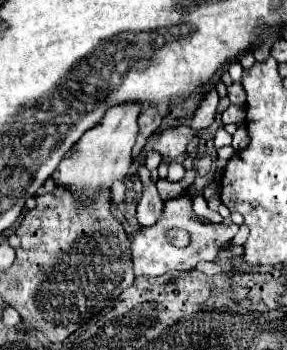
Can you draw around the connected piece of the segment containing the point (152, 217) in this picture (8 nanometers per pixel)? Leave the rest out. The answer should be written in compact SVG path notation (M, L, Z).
M140 164L138 168L138 178L142 180L142 200L138 204L138 212L136 212L136 218L140 222L140 226L152 226L156 224L162 208L164 208L164 200L160 198L154 182L150 180L150 172L144 164Z

